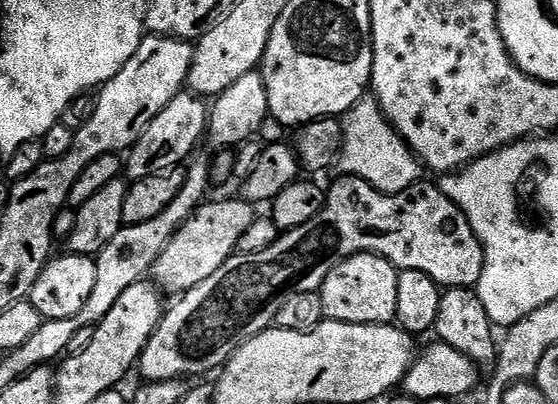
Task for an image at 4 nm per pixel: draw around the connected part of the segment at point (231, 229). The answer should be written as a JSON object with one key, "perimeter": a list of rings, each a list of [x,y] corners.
{"perimeter":[[[243,199],[211,201],[201,205],[185,221],[152,266],[151,276],[169,294],[172,292],[176,293],[172,295],[183,295],[198,283],[210,279],[210,275],[214,275],[214,271],[218,271],[218,267],[222,267],[222,263],[229,261],[239,250],[242,235],[246,235],[246,227],[250,227],[250,223],[258,216],[257,210],[252,210],[255,208]]]}

